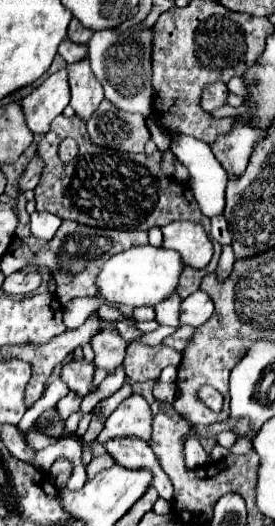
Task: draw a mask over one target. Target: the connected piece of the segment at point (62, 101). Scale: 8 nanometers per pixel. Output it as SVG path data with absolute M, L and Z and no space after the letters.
M59 69L49 75L39 87L35 87L23 101L23 113L27 119L27 127L33 133L47 133L51 121L61 115L61 111L69 105L69 85L67 85L67 69Z

